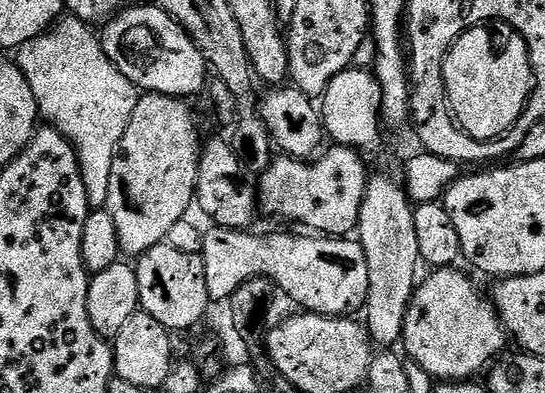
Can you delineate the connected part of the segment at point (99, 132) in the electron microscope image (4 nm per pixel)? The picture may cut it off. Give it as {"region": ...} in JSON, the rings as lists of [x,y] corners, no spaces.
{"region":[[[74,16],[62,19],[46,34],[39,34],[29,40],[17,51],[17,64],[29,80],[29,88],[33,88],[33,96],[37,96],[40,115],[47,118],[52,127],[61,131],[71,142],[72,148],[81,168],[81,180],[85,180],[85,192],[92,207],[106,207],[109,196],[109,176],[113,172],[115,157],[119,154],[119,145],[125,136],[125,128],[129,128],[129,120],[133,120],[133,108],[137,108],[141,91],[129,80],[129,76],[121,76],[117,64],[109,60],[100,35],[95,34],[88,23]]]}

